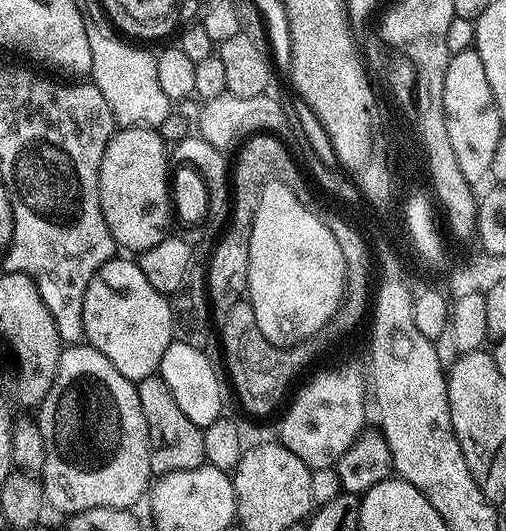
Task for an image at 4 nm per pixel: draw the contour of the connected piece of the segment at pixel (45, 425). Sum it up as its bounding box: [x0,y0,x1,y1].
[35,343,151,515]

